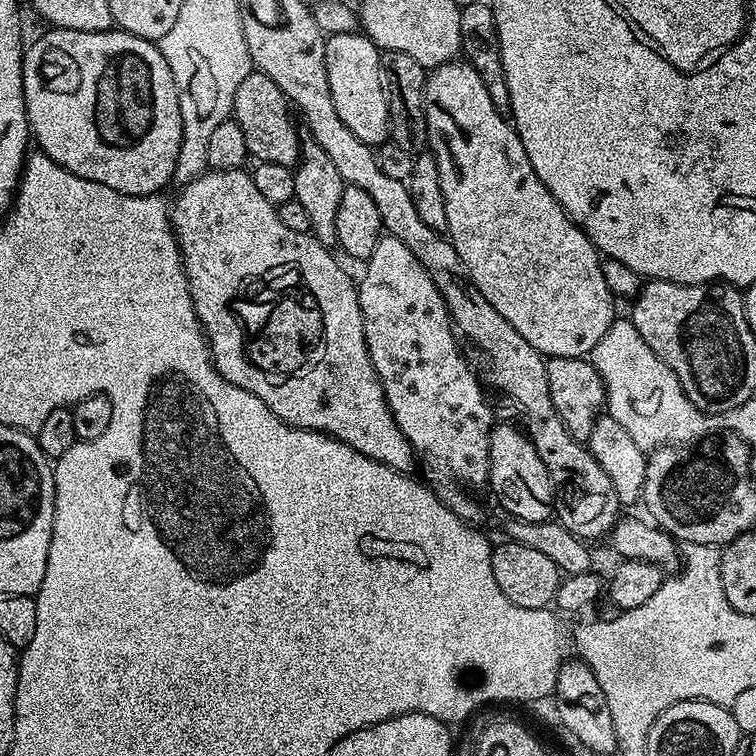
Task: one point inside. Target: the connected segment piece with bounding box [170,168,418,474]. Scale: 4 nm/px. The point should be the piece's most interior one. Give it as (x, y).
(282, 319)

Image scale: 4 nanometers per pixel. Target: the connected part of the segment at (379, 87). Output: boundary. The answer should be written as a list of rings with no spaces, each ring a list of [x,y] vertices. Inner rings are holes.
[[[359,31],[334,34],[324,41],[326,74],[330,78],[334,110],[338,110],[338,118],[350,126],[352,133],[369,146],[379,146],[390,136],[388,94],[382,79],[381,55],[376,43]]]

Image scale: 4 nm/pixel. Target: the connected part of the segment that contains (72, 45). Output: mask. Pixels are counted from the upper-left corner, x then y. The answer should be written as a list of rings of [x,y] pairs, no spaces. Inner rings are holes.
[[[115,26],[106,32],[91,32],[90,30],[66,30],[52,28],[44,30],[36,41],[29,43],[24,50],[24,101],[28,115],[28,127],[31,139],[39,151],[46,153],[58,166],[70,170],[70,174],[78,174],[78,178],[86,178],[90,182],[102,182],[102,186],[110,186],[110,190],[118,190],[118,194],[131,196],[155,196],[163,193],[164,187],[172,180],[172,175],[178,172],[176,163],[180,147],[184,141],[184,127],[182,126],[182,110],[178,106],[178,90],[174,82],[174,74],[160,53],[159,43],[138,38],[134,34],[123,31]]]

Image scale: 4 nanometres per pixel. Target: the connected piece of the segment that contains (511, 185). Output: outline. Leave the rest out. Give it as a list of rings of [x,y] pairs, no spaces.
[[[460,58],[431,69],[424,82],[424,117],[428,127],[426,144],[430,155],[436,160],[438,182],[442,182],[442,194],[446,198],[446,235],[454,250],[458,250],[458,258],[462,258],[462,266],[468,271],[468,277],[472,279],[474,286],[478,286],[478,290],[482,290],[482,298],[486,298],[486,302],[490,302],[490,306],[494,306],[494,310],[498,310],[498,314],[502,314],[502,318],[506,318],[506,322],[510,322],[510,326],[514,326],[514,330],[518,330],[518,334],[522,334],[522,338],[526,338],[526,342],[530,342],[530,346],[534,346],[534,350],[538,350],[541,356],[587,357],[594,350],[594,346],[598,346],[602,334],[610,330],[617,315],[616,308],[612,305],[615,304],[614,298],[606,286],[606,278],[602,278],[602,257],[586,233],[565,214],[564,207],[556,201],[554,194],[550,194],[550,190],[542,186],[538,174],[534,174],[534,166],[530,166],[530,158],[526,158],[526,150],[522,150],[522,142],[515,127],[506,117],[498,114],[498,110],[494,110],[494,102],[490,102],[490,94],[482,78],[478,78],[478,70],[474,70],[474,66]]]

